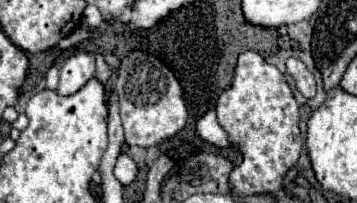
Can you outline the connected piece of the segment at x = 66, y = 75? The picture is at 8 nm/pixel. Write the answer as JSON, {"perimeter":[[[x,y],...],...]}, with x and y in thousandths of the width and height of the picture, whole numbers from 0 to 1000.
{"perimeter":[[[241,256],[196,276],[168,345],[168,414],[162,414],[157,453],[168,473],[218,453],[263,374],[263,345],[269,345],[263,276],[252,276]]]}

